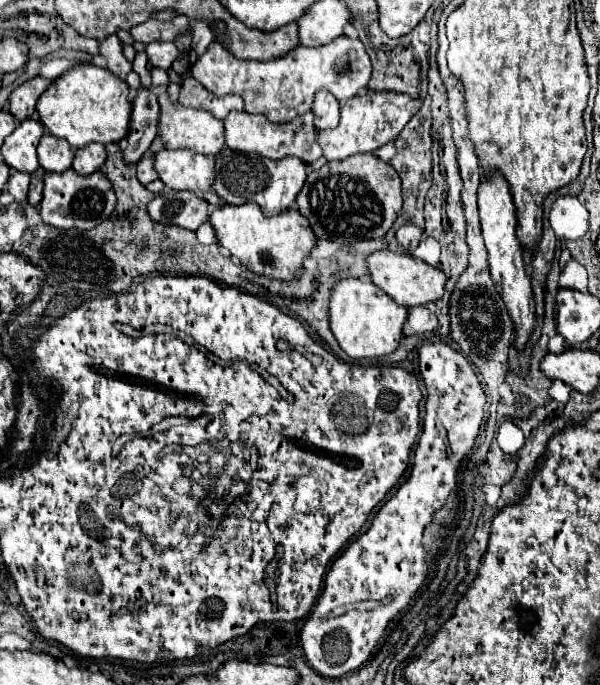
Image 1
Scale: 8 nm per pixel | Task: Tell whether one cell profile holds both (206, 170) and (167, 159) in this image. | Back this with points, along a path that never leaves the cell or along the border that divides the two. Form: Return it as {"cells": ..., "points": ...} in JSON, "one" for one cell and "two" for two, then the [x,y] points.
{"cells":"one","points":[[181,176]]}

